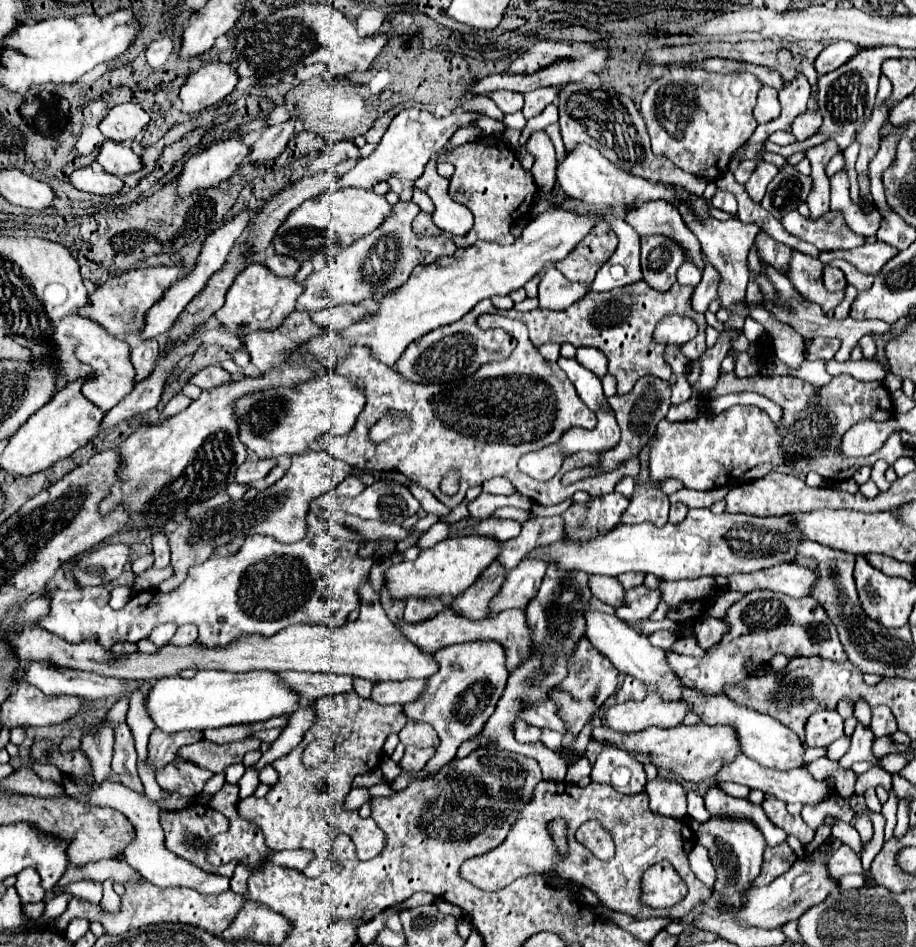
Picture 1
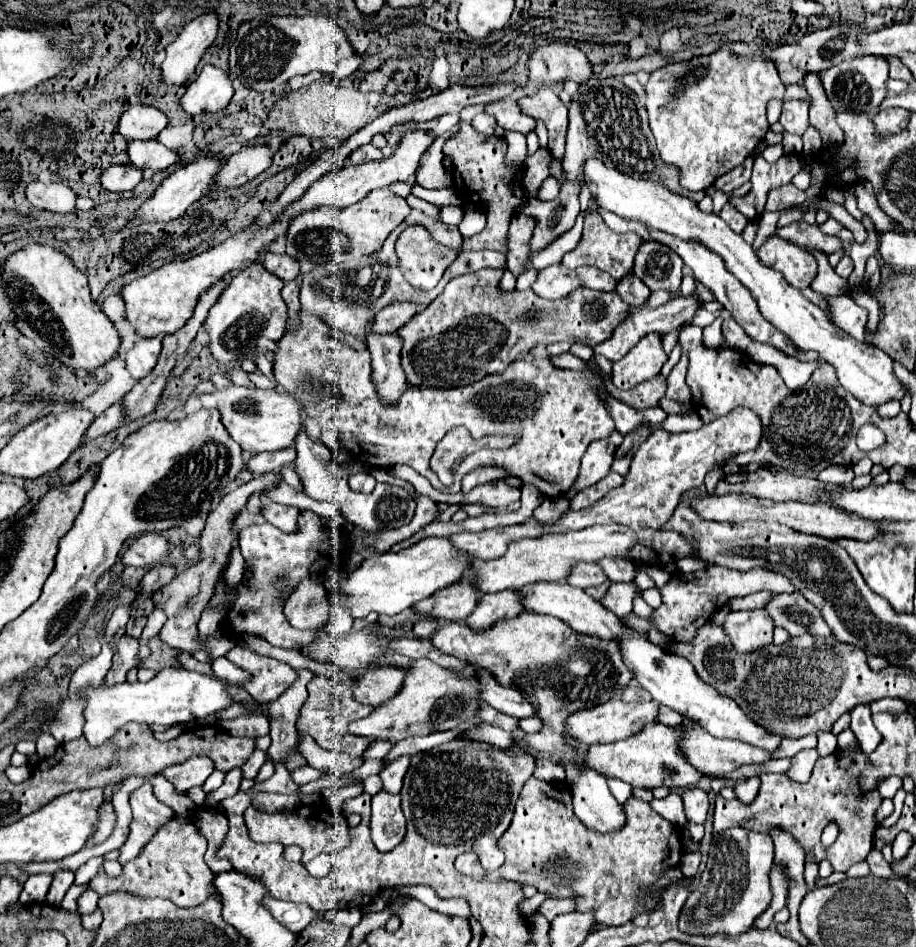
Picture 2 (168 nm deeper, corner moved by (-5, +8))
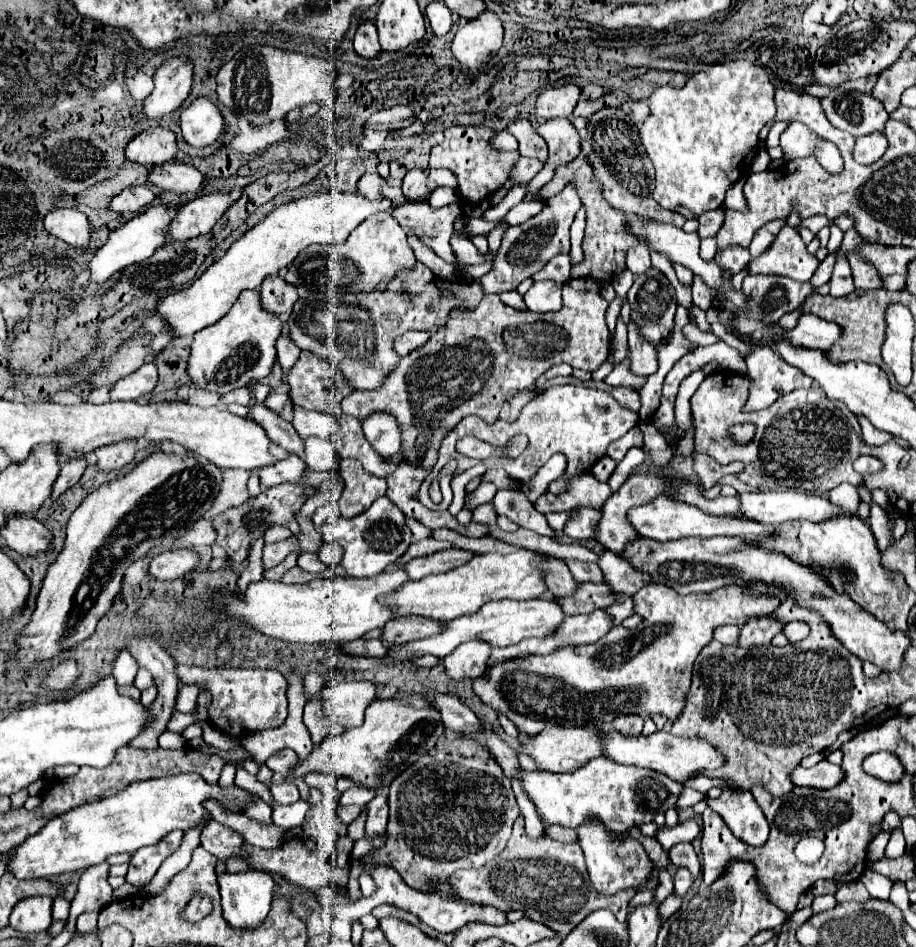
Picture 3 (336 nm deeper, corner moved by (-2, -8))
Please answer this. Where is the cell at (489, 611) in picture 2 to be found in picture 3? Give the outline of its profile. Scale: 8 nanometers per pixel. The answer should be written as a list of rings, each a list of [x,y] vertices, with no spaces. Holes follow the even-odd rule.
[[[480,640],[466,642],[444,658],[444,672],[456,682],[462,682],[466,678],[474,680],[482,676],[488,656],[490,656],[490,644],[484,644]]]

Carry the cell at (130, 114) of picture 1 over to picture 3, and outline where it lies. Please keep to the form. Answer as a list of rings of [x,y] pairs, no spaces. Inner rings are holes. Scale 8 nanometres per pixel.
[[[154,128],[152,132],[142,132],[130,140],[126,146],[126,158],[146,168],[154,168],[176,158],[176,134],[166,128]]]

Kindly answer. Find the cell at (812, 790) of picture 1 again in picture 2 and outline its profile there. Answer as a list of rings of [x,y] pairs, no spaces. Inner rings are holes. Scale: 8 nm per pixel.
[[[685,720],[681,726],[687,728],[687,734],[683,738],[683,742],[679,744],[681,746],[681,752],[687,756],[687,760],[699,768],[701,772],[705,774],[713,774],[713,776],[721,776],[721,774],[729,774],[733,770],[737,770],[739,766],[751,766],[751,764],[765,764],[771,758],[769,752],[761,750],[761,748],[753,748],[749,744],[741,744],[739,740],[727,740],[727,738],[715,738],[711,736],[709,732],[705,732],[705,728],[701,728],[697,722],[693,720]]]

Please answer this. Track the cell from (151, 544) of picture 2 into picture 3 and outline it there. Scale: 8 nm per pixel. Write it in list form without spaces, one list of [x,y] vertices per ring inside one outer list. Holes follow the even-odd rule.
[[[178,548],[178,550],[162,552],[156,558],[152,558],[148,572],[158,580],[174,580],[194,570],[198,562],[200,562],[198,552],[188,550],[188,548]]]

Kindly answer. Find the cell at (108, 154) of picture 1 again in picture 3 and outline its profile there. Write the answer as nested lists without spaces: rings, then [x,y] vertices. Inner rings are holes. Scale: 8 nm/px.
[[[162,164],[158,168],[154,168],[148,176],[148,180],[164,190],[172,190],[176,194],[182,192],[192,192],[192,194],[200,194],[206,186],[206,178],[202,176],[200,170],[196,170],[190,164]]]

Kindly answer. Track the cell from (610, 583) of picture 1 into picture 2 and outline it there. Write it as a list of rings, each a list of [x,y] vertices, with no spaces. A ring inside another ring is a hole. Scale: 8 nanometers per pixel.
[[[577,564],[567,580],[571,586],[577,588],[591,588],[591,586],[601,586],[603,582],[607,582],[605,572],[601,572],[601,568],[597,564]]]

